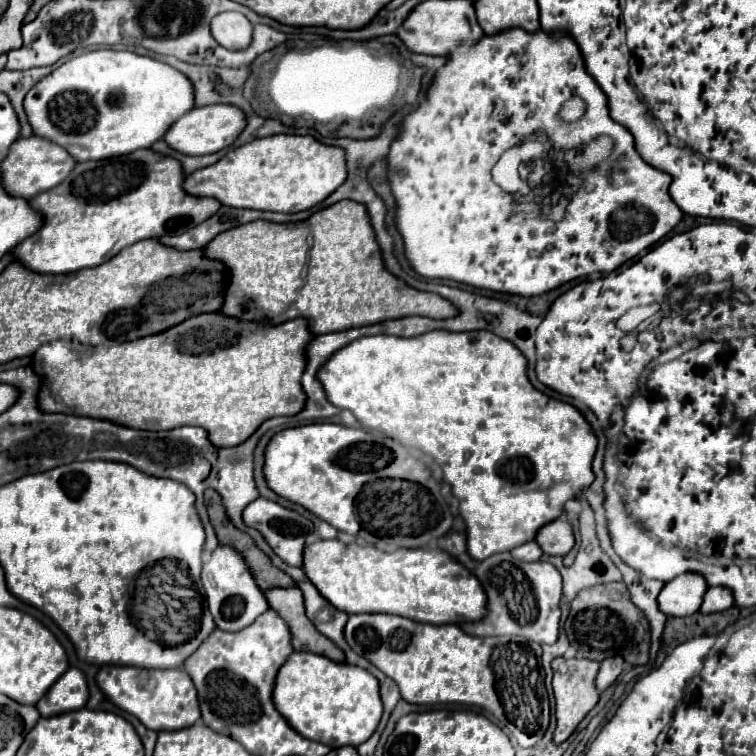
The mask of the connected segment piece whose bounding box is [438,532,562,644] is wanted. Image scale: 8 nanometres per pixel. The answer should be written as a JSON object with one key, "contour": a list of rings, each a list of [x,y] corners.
{"contour":[[[450,532],[438,540],[438,548],[462,562],[484,586],[488,594],[488,616],[476,624],[462,624],[468,634],[516,634],[530,642],[554,644],[558,640],[562,576],[550,562],[520,562],[510,552],[494,554],[482,562],[470,558],[466,550],[466,532]]]}

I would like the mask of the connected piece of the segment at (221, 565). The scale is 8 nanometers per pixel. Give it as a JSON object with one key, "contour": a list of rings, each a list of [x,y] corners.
{"contour":[[[220,544],[212,552],[208,564],[204,564],[204,568],[202,568],[202,584],[206,590],[206,598],[208,598],[208,608],[220,630],[228,630],[228,632],[242,630],[242,628],[250,626],[258,616],[262,616],[270,608],[248,562],[232,546]]]}

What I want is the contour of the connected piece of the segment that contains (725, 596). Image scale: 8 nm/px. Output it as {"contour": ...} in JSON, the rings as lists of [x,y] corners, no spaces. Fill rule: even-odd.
{"contour":[[[712,586],[708,588],[708,592],[704,594],[704,602],[702,602],[702,608],[700,612],[720,612],[720,610],[726,610],[734,604],[734,596],[728,588],[724,586]]]}

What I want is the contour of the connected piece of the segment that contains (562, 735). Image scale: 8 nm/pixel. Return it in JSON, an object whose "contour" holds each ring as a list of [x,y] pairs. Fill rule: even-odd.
{"contour":[[[554,658],[552,660],[552,670],[554,670],[554,698],[556,698],[556,730],[554,730],[554,742],[562,744],[574,728],[584,720],[584,716],[598,704],[598,690],[594,686],[598,662],[594,660],[584,660],[584,658]]]}

